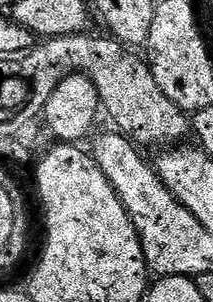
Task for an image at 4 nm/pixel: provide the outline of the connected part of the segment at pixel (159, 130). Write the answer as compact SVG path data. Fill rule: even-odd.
M67 36L67 45L63 45L63 49L67 49L67 53L75 53L75 63L71 69L82 71L97 87L102 108L115 124L112 126L139 147L178 146L182 142L179 140L189 133L188 114L177 108L169 95L157 87L157 79L153 79L153 71L142 56L130 57L127 54L130 52L121 51L119 42L110 36L95 36Z

